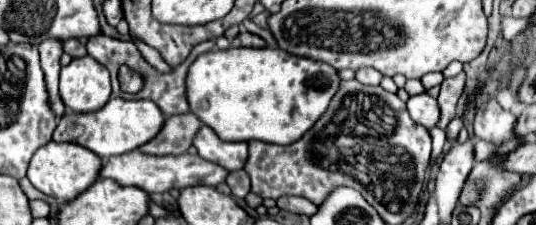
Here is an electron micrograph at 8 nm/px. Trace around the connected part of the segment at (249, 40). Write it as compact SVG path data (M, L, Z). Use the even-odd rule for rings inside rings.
M241 31L233 41L233 47L265 47L265 41L259 35L253 35L249 31Z

